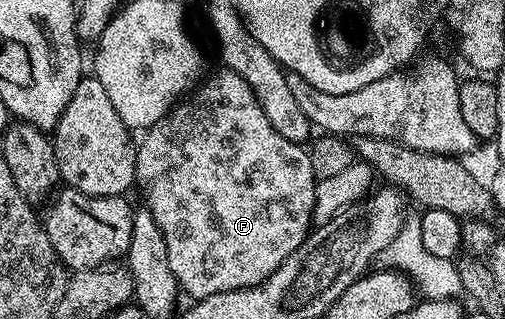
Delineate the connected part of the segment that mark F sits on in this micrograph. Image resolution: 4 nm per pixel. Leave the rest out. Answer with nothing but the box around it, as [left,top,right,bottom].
[135,69,317,301]

